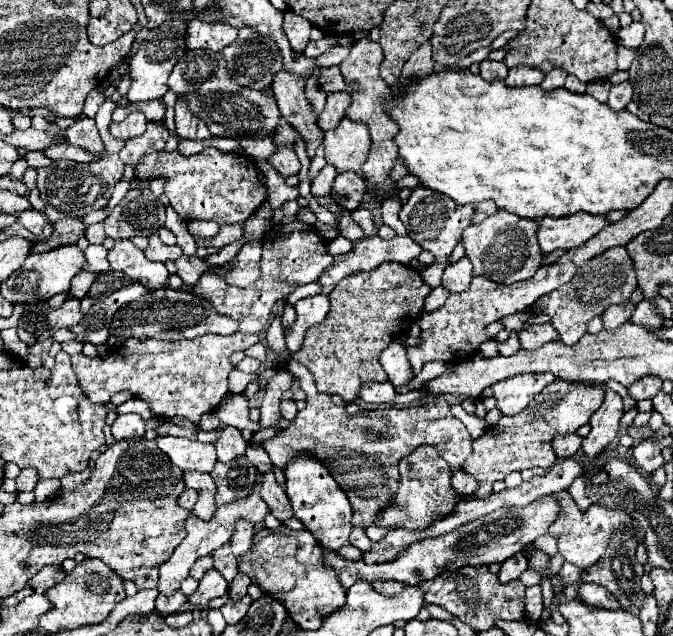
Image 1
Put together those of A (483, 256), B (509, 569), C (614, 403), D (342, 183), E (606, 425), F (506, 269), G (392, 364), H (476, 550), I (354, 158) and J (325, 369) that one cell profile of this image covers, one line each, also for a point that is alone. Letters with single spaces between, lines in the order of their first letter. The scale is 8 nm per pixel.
A F
B
C E
D
G
H
I
J

